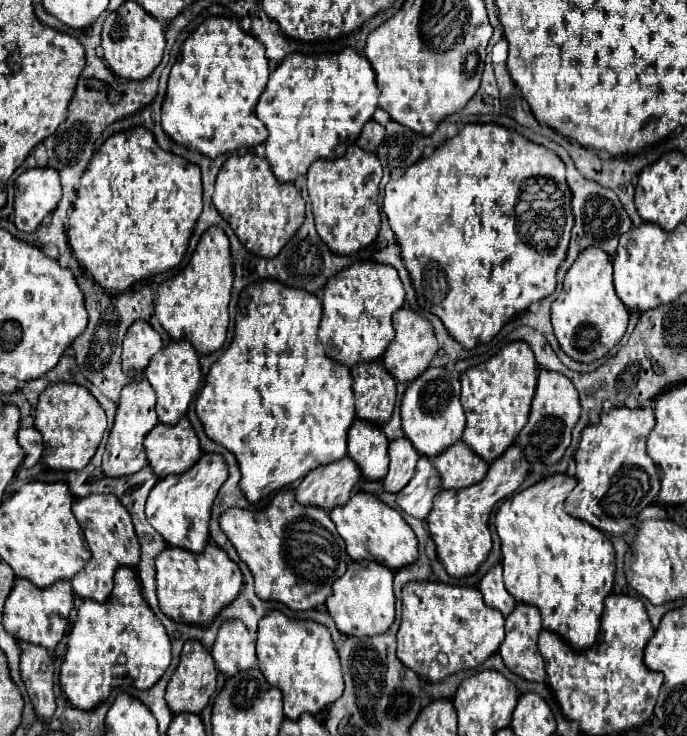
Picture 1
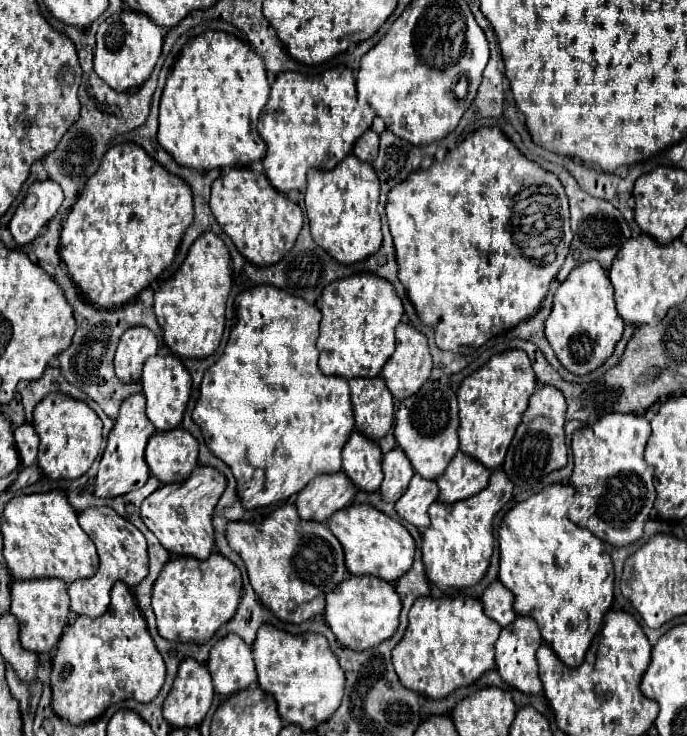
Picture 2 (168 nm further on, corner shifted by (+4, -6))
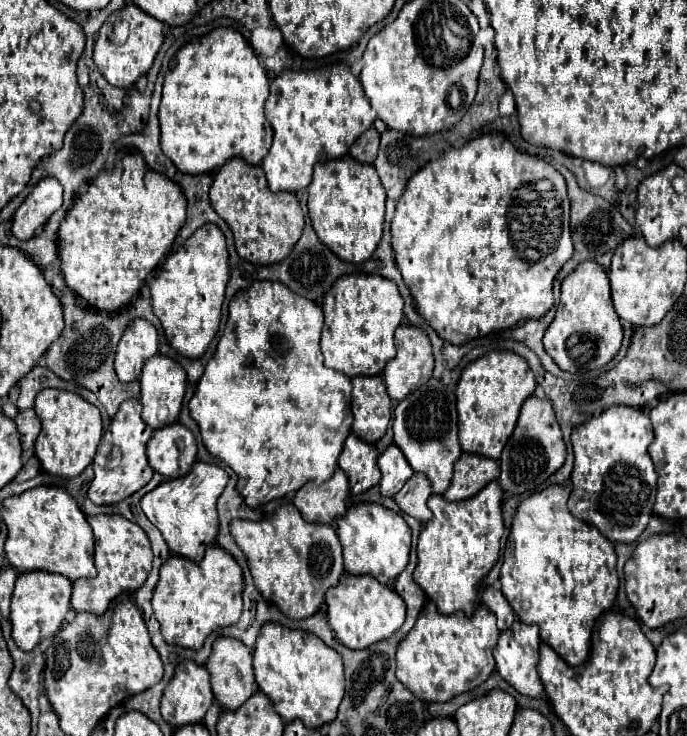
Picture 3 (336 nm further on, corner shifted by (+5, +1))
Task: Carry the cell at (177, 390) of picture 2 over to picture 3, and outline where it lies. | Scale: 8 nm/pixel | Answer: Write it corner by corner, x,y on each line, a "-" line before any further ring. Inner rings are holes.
156,354
150,360
146,360
146,364
142,368
140,390
142,390
142,396
140,396
142,420
154,430
158,430
158,428
165,425
174,424
178,420
182,400
184,400
184,392
186,392
186,372
172,358

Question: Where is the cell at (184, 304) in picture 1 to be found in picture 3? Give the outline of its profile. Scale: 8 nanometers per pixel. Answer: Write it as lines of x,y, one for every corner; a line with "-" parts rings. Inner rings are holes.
204,224
174,252
168,256
150,282
152,308
162,322
164,334
170,346
186,358
200,358
220,324
220,308
224,300
224,288
228,282
228,250
224,234
216,224

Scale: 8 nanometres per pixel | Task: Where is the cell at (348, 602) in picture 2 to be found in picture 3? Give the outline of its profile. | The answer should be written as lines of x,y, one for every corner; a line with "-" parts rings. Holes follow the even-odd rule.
344,574
340,582
326,594
328,622
336,638
350,650
368,648
374,642
390,638
406,620
404,600
388,586
380,584
372,576
352,576

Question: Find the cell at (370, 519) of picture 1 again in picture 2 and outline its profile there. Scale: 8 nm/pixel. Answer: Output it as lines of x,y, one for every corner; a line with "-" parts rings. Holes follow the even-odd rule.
349,505
347,509
331,515
327,525
343,545
345,565
353,575
377,575
393,583
413,565
415,539
411,533
399,521
371,505

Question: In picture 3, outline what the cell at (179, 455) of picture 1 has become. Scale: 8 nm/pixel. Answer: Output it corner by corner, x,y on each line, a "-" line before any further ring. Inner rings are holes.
178,422
154,430
148,442
148,462
164,478
186,476
196,462
194,434

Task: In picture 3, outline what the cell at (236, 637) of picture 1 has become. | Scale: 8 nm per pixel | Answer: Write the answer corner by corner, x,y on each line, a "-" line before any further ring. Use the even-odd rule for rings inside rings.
218,638
212,644
212,654
206,662
206,670
210,674
214,698
222,710
240,708
250,698
250,694
256,692
256,680
252,672
252,650
234,638

